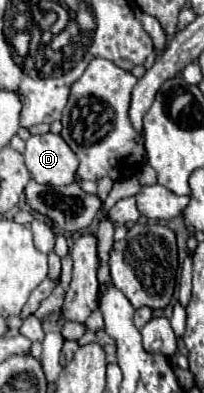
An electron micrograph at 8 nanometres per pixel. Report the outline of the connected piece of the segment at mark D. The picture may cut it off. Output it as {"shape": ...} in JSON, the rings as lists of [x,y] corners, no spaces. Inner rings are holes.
{"shape":[[[32,135],[26,141],[24,159],[36,183],[60,187],[76,181],[78,157],[70,153],[70,147],[60,135]]]}

